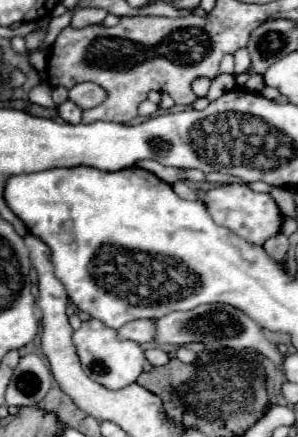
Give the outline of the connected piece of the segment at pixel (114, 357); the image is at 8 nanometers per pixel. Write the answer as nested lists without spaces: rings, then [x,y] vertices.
[[[99,319],[83,321],[81,327],[73,333],[73,343],[75,343],[75,349],[77,349],[85,375],[109,389],[121,389],[125,385],[131,385],[143,373],[145,355],[143,355],[143,349],[139,347],[139,343],[119,341],[117,331],[103,325]]]

